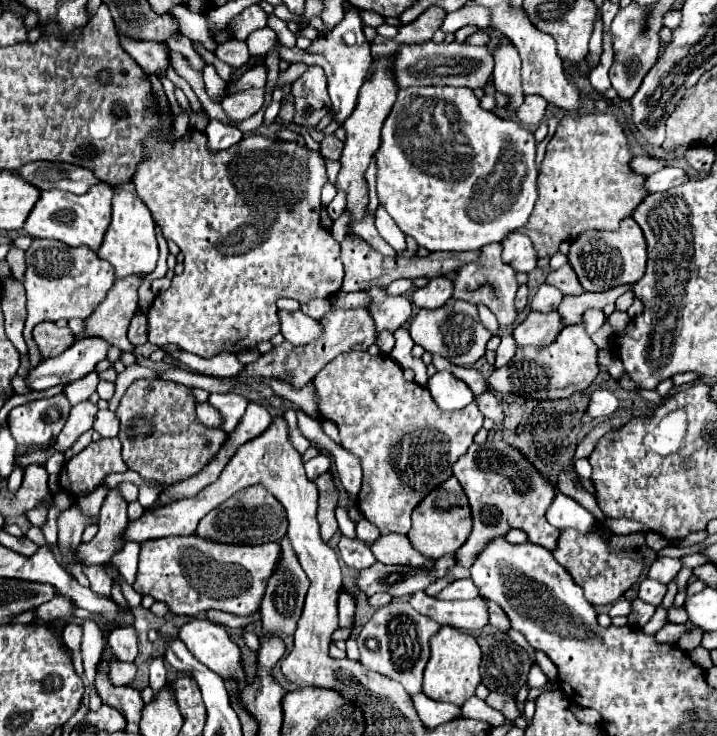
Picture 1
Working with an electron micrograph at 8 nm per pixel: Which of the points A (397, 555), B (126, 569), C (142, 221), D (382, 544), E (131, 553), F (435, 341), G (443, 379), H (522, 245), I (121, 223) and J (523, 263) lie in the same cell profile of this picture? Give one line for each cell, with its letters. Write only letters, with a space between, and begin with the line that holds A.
A D
B E
C I
F
G
H J

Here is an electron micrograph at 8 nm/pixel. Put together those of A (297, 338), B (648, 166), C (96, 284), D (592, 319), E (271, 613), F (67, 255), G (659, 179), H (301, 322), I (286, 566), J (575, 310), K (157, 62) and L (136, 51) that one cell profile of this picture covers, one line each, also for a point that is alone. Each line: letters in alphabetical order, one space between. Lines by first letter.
A H
B
C F
D
E I
G
J
K L

